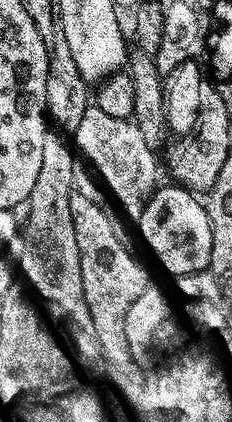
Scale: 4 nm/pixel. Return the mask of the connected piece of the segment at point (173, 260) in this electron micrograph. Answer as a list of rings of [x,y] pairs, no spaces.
[[[182,186],[170,187],[160,187],[151,193],[150,200],[143,207],[143,213],[137,217],[139,236],[143,239],[144,246],[151,251],[152,258],[165,271],[171,272],[172,277],[208,271],[213,254],[213,230],[207,209],[200,206],[200,197],[188,189]]]

